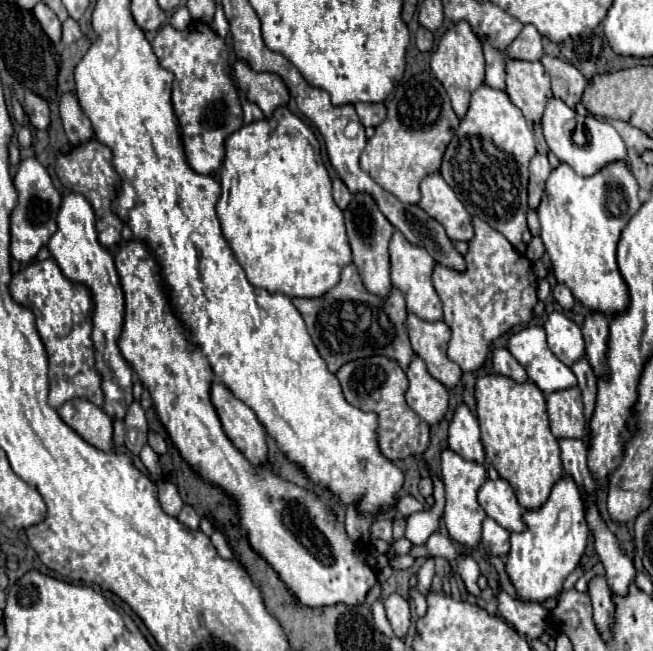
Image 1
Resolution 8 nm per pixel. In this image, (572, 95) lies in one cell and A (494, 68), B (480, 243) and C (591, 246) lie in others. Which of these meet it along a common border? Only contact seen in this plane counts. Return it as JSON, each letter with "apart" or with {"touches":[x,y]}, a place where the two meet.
{"A":"apart","B":"apart","C":"apart"}

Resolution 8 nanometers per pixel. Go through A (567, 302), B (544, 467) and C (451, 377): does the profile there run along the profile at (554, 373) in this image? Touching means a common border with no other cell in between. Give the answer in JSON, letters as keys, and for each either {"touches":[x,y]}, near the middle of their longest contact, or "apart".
{"A":"apart","B":{"touches":[537,386]},"C":"apart"}

